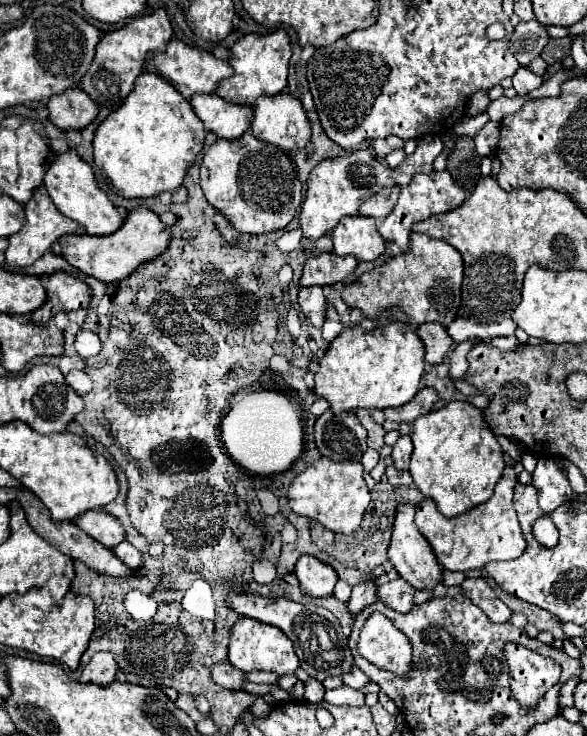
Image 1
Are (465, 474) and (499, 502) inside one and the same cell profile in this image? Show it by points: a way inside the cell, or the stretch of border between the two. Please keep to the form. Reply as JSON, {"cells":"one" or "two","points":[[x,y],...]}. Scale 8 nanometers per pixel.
{"cells":"two","points":[[425,498],[432,499],[442,515],[449,518],[457,517],[488,501],[493,495],[496,483],[503,476]]}

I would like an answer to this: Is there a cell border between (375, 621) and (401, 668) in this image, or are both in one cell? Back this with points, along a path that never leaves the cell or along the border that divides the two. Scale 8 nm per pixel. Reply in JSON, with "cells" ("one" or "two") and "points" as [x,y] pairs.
{"cells":"one","points":[[401,664]]}

